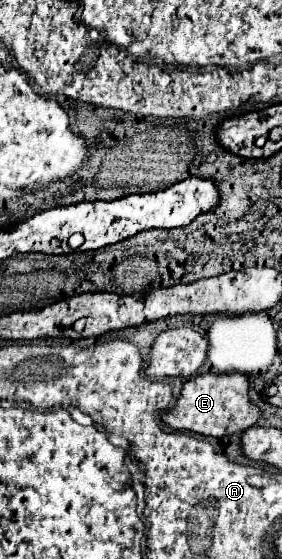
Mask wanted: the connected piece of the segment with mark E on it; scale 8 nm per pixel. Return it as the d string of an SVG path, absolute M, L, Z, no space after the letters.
M199 374L187 380L181 388L177 404L161 416L161 420L173 430L189 430L201 436L223 438L235 432L243 432L249 426L255 426L261 414L255 412L249 396L247 376L237 374Z

